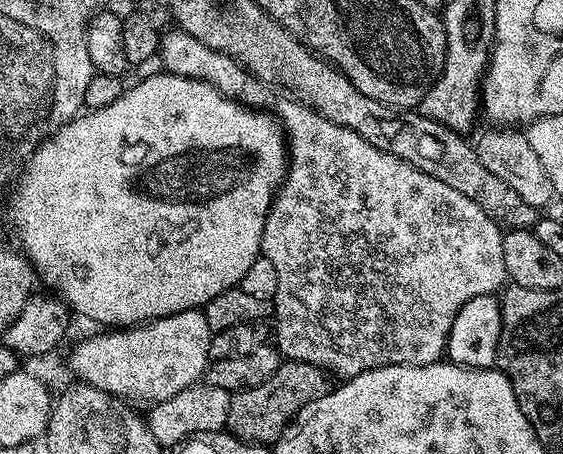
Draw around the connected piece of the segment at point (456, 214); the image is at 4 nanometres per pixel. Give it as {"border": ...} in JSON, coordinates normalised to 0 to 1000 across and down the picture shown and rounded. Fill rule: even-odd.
{"border":[[[533,218],[513,220],[520,222],[503,225],[499,231],[499,249],[496,247],[496,273],[510,304],[510,379],[506,383],[506,396],[499,401],[490,430],[485,432],[478,471],[467,491],[467,518],[464,520],[464,557],[474,570],[481,570],[488,597],[496,597],[496,641],[488,641],[488,650],[481,665],[483,696],[487,700],[492,696],[492,725],[488,716],[490,767],[496,771],[501,789],[515,795],[552,800],[554,804],[561,804],[565,813],[575,817],[579,824],[590,826],[590,822],[593,822],[593,826],[599,828],[599,835],[618,835],[631,826],[645,826],[645,817],[659,817],[661,813],[687,808],[689,804],[778,802],[778,797],[792,784],[798,740],[801,738],[801,711],[808,711],[808,694],[815,694],[822,667],[829,667],[851,650],[865,650],[867,645],[881,648],[885,639],[899,626],[901,612],[897,608],[897,581],[893,579],[893,507],[890,498],[879,493],[865,474],[858,474],[858,465],[851,465],[851,456],[844,456],[844,447],[837,447],[837,438],[829,438],[829,430],[815,430],[815,421],[806,421],[805,414],[794,412],[794,403],[780,403],[780,394],[766,394],[766,385],[758,385],[751,377],[730,368],[730,359],[709,350],[698,337],[673,333],[673,324],[659,324],[659,315],[652,315],[652,306],[645,306],[636,293],[623,289],[616,280],[597,275],[588,262],[575,258],[572,249],[563,247],[554,231]]]}

